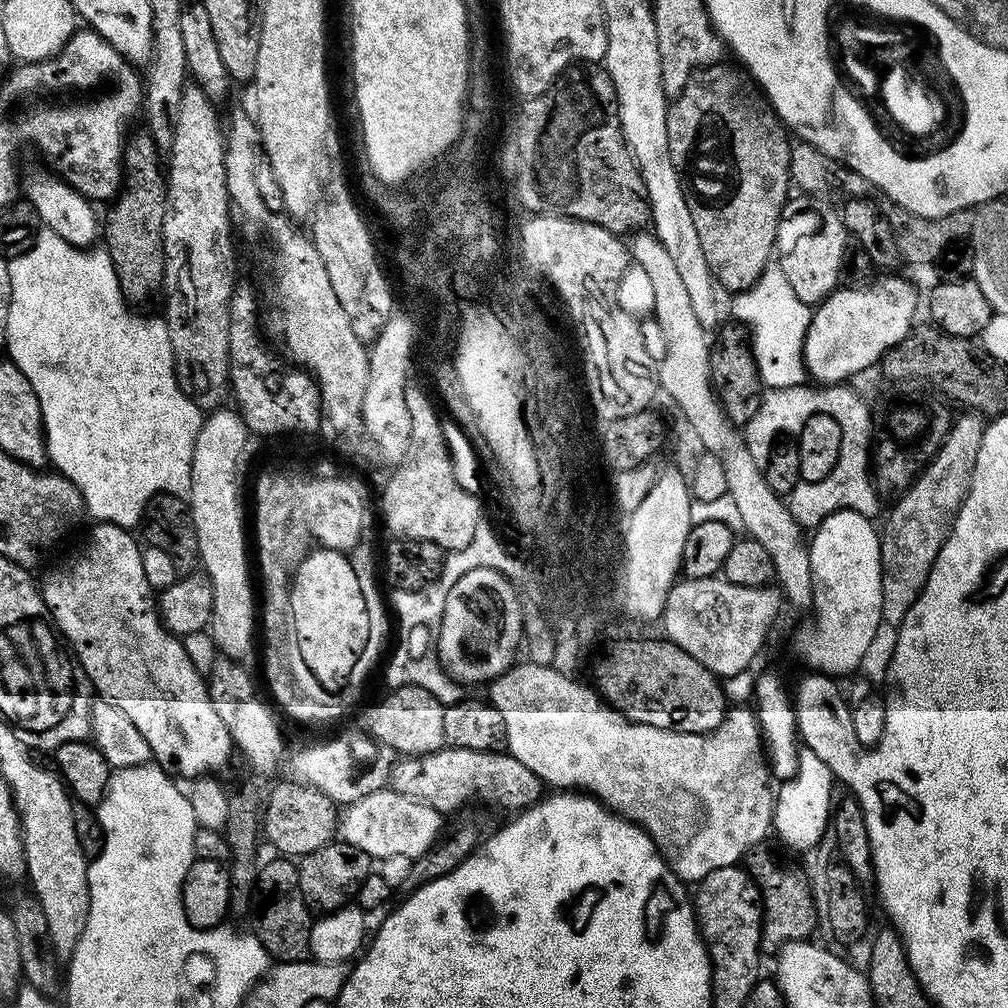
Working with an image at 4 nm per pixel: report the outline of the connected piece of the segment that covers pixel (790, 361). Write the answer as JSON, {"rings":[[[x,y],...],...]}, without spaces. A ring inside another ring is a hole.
{"rings":[[[769,261],[758,282],[745,292],[735,293],[731,300],[731,317],[749,332],[761,383],[772,390],[790,390],[803,385],[808,378],[804,365],[804,338],[813,311],[811,305],[803,303],[791,289],[779,261]]]}

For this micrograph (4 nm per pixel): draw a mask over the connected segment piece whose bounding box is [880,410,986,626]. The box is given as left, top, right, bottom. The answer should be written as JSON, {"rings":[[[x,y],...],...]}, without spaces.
{"rings":[[[967,410],[961,411],[959,413],[961,416],[957,415],[953,419],[952,427],[949,428],[946,438],[942,442],[942,446],[936,451],[935,456],[929,459],[928,463],[924,465],[922,471],[917,475],[916,479],[908,485],[906,491],[903,493],[904,496],[896,505],[892,508],[892,513],[888,516],[888,521],[885,522],[884,528],[882,524],[882,535],[880,538],[880,561],[882,562],[882,620],[886,623],[900,625],[904,621],[904,616],[907,612],[912,609],[912,603],[915,602],[918,597],[920,597],[920,591],[923,590],[924,584],[928,580],[928,575],[930,570],[934,566],[934,562],[938,558],[938,554],[942,550],[942,546],[946,542],[948,537],[948,532],[952,528],[952,523],[956,520],[956,515],[958,510],[962,506],[962,502],[966,498],[966,494],[970,490],[972,485],[972,475],[974,474],[974,466],[976,465],[976,455],[978,450],[982,446],[982,438],[984,437],[984,430],[986,427],[985,417],[981,416],[979,412],[970,412]]]}

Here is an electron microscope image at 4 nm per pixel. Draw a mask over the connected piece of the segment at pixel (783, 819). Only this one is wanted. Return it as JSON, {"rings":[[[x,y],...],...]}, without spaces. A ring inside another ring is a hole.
{"rings":[[[805,751],[799,757],[796,774],[791,780],[781,783],[774,796],[774,828],[792,848],[801,854],[815,849],[830,824],[830,813],[834,808],[832,796],[834,777],[832,771],[812,752]]]}

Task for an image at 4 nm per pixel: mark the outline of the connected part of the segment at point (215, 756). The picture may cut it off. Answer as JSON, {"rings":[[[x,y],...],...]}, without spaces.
{"rings":[[[96,522],[91,525],[93,528],[89,530],[88,537],[84,540],[84,549],[73,558],[69,564],[64,564],[61,568],[56,568],[48,577],[45,578],[44,584],[42,580],[42,591],[44,593],[44,601],[50,610],[51,619],[54,621],[55,627],[58,629],[59,635],[70,645],[75,657],[80,661],[80,666],[84,670],[85,676],[88,678],[89,684],[92,685],[95,695],[101,700],[110,702],[118,710],[122,710],[122,714],[127,714],[130,722],[134,722],[134,726],[138,726],[138,734],[142,734],[142,738],[146,738],[146,746],[150,746],[152,751],[152,760],[158,764],[164,772],[173,778],[181,778],[180,776],[188,776],[187,778],[200,778],[205,774],[220,774],[224,767],[228,764],[232,752],[234,756],[234,745],[230,734],[226,730],[226,722],[222,722],[222,718],[218,718],[218,710],[214,710],[214,702],[210,702],[208,697],[208,685],[205,677],[200,676],[200,672],[196,669],[194,661],[188,657],[188,652],[183,648],[181,641],[173,636],[167,628],[164,627],[158,611],[157,601],[154,599],[153,589],[148,587],[146,582],[146,574],[142,571],[142,548],[136,545],[136,540],[132,537],[133,533],[127,528],[118,526],[117,524],[105,524]]]}

